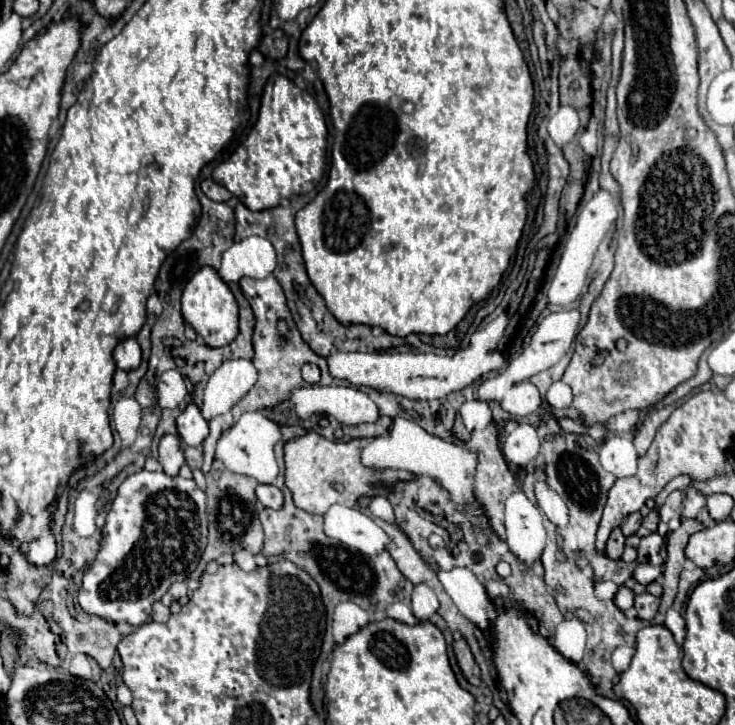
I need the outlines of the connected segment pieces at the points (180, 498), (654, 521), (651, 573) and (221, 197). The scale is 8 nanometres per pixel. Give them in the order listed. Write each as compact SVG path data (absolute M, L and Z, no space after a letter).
M147 470L127 476L111 500L101 530L101 548L83 574L77 596L81 608L115 624L145 624L151 618L153 602L161 600L173 582L187 580L197 568L207 544L205 508L205 492L195 480Z
M653 508L653 510L643 518L643 524L641 524L637 536L643 538L643 536L649 536L649 534L657 532L657 524L659 524L659 520L661 520L661 518L659 518L659 512L657 512L657 508Z
M650 562L641 563L637 568L635 568L633 578L635 578L637 582L641 582L641 584L651 584L653 580L659 578L661 568L662 566L655 566L655 564Z
M207 178L207 180L201 182L201 190L203 190L203 194L205 194L207 198L211 198L211 200L215 200L215 202L227 202L227 200L231 198L229 190L225 190L223 186L219 186L219 184L213 182L211 178Z

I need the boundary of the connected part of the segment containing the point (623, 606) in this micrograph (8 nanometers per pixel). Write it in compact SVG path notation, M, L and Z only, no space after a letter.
M621 586L619 592L615 594L615 604L617 604L617 608L623 610L623 612L633 606L633 600L635 600L635 594L633 594L633 590L627 588L627 586Z

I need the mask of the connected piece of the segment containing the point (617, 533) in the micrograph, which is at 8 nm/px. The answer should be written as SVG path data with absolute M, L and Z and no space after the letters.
M615 528L615 530L611 532L611 536L609 536L605 554L607 554L609 558L613 558L613 560L619 560L621 554L623 554L623 548L625 548L625 536L623 536L623 532L621 532L619 528Z

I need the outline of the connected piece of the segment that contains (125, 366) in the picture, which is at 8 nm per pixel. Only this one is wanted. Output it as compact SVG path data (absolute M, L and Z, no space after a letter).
M125 338L123 342L119 342L113 356L115 356L115 364L125 372L135 370L141 364L141 348L135 338Z

